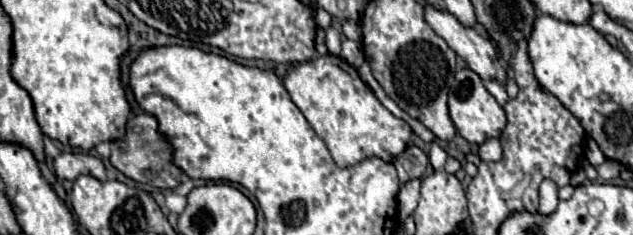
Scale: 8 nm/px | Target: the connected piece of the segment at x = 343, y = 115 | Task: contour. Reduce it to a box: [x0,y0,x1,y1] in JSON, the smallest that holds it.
[283,55,413,167]

